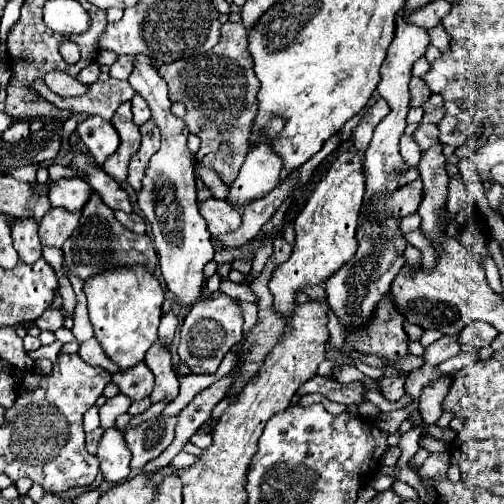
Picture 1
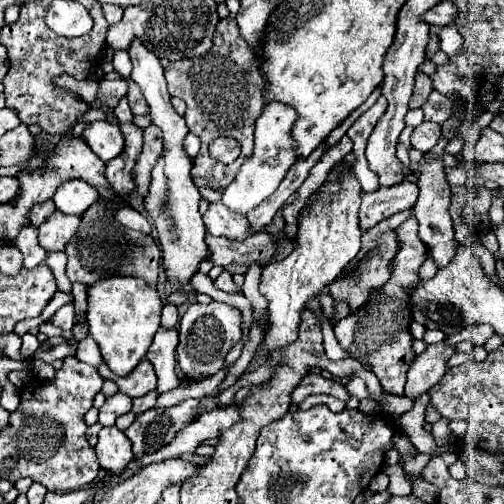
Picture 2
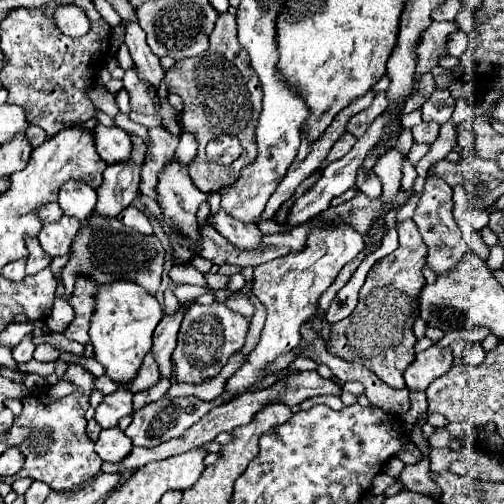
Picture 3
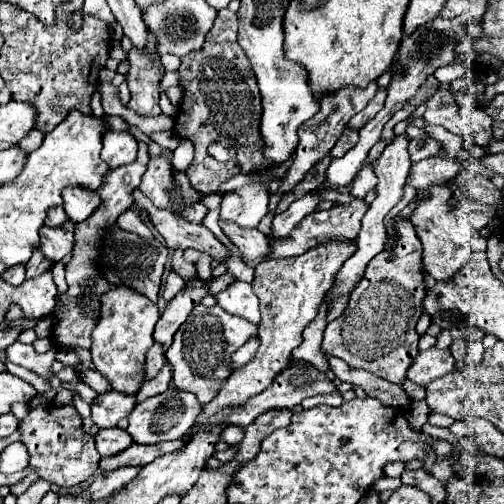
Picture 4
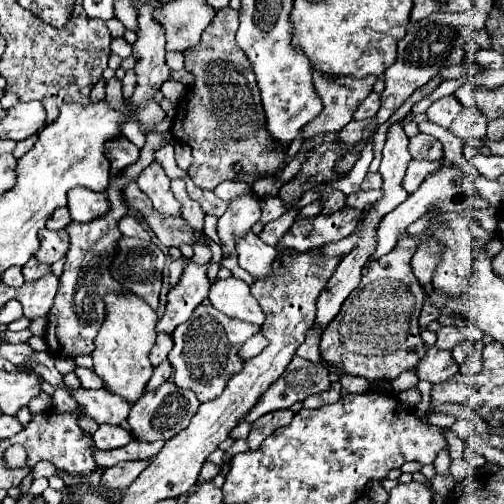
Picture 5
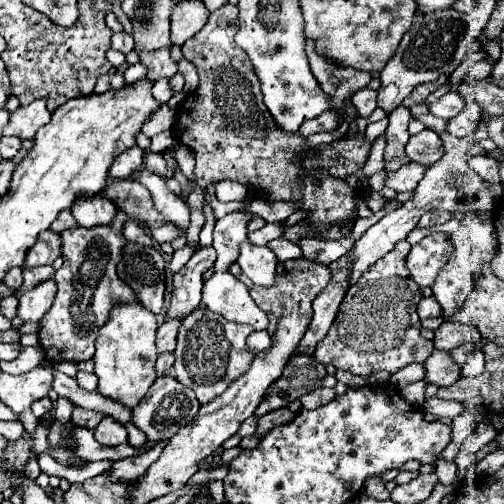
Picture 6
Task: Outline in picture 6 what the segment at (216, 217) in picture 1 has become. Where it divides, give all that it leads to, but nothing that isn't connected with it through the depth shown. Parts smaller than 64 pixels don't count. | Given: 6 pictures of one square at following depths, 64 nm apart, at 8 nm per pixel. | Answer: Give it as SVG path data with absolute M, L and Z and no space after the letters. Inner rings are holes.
M244 240L240 244L240 256L236 264L242 268L242 272L258 286L274 284L276 274L276 256L268 246L256 246L250 240Z

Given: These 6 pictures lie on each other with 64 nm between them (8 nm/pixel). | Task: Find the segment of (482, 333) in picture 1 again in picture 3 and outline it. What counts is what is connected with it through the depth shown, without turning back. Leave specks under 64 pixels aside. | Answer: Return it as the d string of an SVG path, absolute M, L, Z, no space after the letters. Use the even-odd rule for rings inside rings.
M472 326L470 330L461 328L460 330L453 330L448 332L440 342L438 346L450 346L452 342L462 339L469 342L482 342L486 336L490 334L488 328L482 328L482 326Z

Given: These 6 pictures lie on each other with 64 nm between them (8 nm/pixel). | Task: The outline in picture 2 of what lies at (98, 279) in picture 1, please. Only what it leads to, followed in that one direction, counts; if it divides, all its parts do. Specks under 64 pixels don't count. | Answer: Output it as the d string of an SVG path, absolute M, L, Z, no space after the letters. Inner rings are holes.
M112 276L88 286L88 324L90 336L98 342L108 368L126 376L146 356L152 338L160 326L162 300L158 288L134 276Z

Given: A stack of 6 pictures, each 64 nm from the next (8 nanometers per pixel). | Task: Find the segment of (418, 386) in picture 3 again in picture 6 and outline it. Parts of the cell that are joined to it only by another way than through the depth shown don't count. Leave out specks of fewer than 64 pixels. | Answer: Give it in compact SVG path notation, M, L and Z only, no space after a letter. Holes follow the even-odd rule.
M434 350L430 358L424 362L426 368L426 382L432 382L436 386L450 386L460 376L460 366L450 358L450 352Z

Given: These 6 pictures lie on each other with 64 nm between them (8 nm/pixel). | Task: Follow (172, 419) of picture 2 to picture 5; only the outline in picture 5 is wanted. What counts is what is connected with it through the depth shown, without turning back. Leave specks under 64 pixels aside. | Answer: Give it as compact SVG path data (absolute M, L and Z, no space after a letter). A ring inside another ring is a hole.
M168 382L168 384L162 384L156 392L146 392L130 410L130 416L128 416L128 424L130 424L130 430L132 430L132 436L136 440L142 440L142 442L154 442L154 440L170 440L174 438L180 430L188 428L192 416L196 414L200 402L196 398L194 392L190 390L182 390L182 388L176 388L176 384Z

